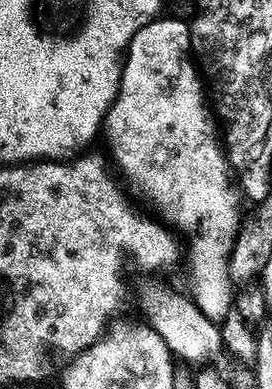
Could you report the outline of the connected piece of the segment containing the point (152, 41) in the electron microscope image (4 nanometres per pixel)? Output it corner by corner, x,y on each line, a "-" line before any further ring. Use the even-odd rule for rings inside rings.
161,16
148,21
147,24
143,25
141,30
137,30
137,34
133,35
130,44
127,45
126,63
124,63
123,66
121,82
119,83
117,94
115,95
115,101
111,103
111,109
107,111
107,116
103,119
101,136
102,139
107,139
107,148
111,151
111,156
115,159
116,166
123,171
124,178
127,179
145,199
151,200
155,196
156,214
154,213
154,215
158,217
164,225
174,229
180,237
183,235
184,238
187,239
185,260
187,256
187,276
191,279
189,295
191,299
195,301
195,305
201,310
201,314
205,314
205,318
216,322
223,322
223,319
229,314
232,315
233,312
233,281
230,276
230,256
234,248
235,240
238,238
241,223
241,213
239,214
241,193
237,187
236,181
233,179
231,163
228,162
227,153
224,145
221,143
221,132
217,127
216,117
213,115
212,109
209,107
208,97
205,95
205,84
201,79
200,69
193,59
193,53
191,51
191,25
186,19
180,17
163,17
164,16

